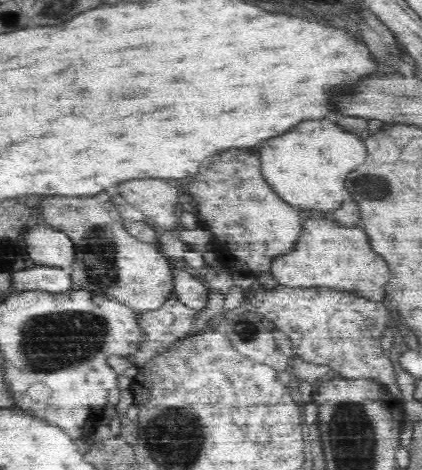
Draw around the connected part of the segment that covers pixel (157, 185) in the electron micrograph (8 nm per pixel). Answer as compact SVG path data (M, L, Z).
M134 178L120 182L116 192L152 218L159 231L180 227L178 192L169 179Z

